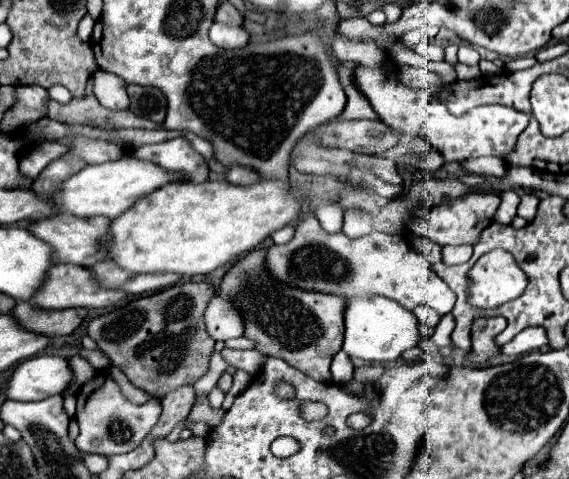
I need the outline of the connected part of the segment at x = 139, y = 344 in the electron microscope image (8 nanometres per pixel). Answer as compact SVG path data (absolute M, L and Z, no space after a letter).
M205 282L175 284L93 318L87 334L111 358L113 366L121 368L133 386L165 396L169 390L197 382L207 372L215 340L205 332L203 312L213 294L215 290Z

